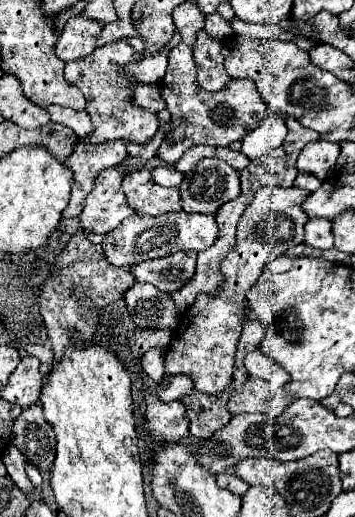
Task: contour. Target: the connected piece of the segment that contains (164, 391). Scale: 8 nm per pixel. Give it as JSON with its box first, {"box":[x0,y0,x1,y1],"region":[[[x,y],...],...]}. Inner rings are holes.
{"box":[158,375,194,401],"region":[[[174,375],[158,383],[158,397],[162,401],[174,401],[180,399],[182,395],[188,395],[192,389],[194,389],[194,381],[188,375]]]}

